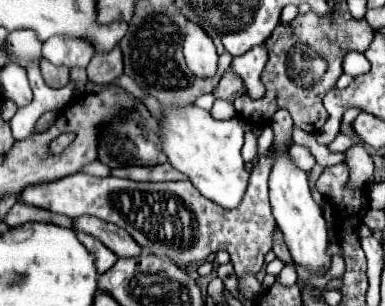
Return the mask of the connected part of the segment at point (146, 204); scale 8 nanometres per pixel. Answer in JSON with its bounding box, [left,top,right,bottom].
[20,153,276,279]

